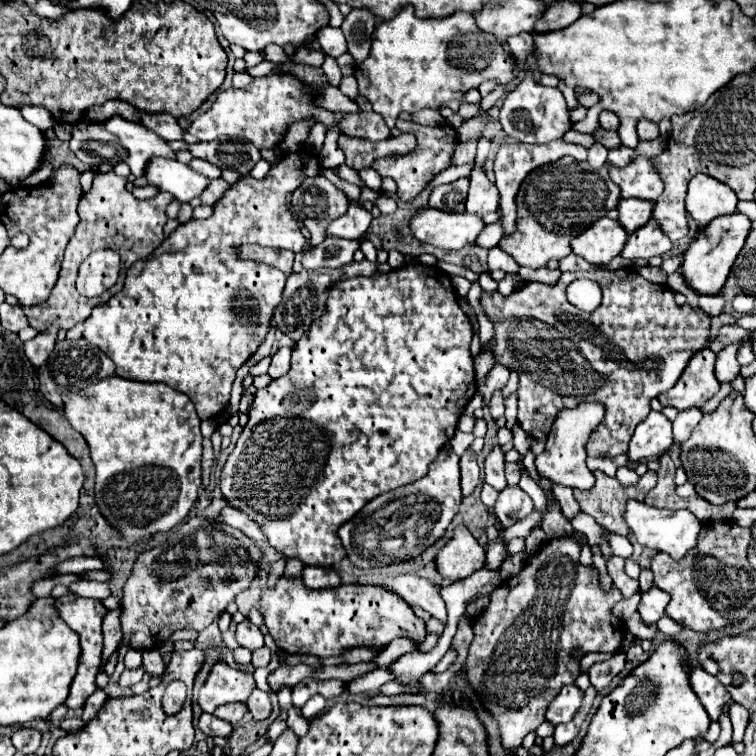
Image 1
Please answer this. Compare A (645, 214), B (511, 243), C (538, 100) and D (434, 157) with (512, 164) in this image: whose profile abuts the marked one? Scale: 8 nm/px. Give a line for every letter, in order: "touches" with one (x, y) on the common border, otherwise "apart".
A: apart
B: touches (525, 178)
C: touches (537, 143)
D: apart

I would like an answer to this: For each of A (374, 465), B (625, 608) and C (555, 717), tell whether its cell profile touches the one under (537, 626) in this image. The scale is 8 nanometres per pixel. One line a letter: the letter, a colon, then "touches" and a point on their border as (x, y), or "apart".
A: apart
B: touches (613, 612)
C: touches (555, 697)

